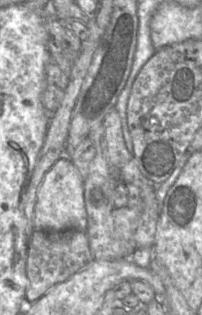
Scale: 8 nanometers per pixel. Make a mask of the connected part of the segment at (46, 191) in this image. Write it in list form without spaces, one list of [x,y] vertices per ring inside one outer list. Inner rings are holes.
[[[61,156],[45,175],[34,210],[34,228],[44,231],[87,229],[87,213],[84,201],[84,180],[68,156]]]

